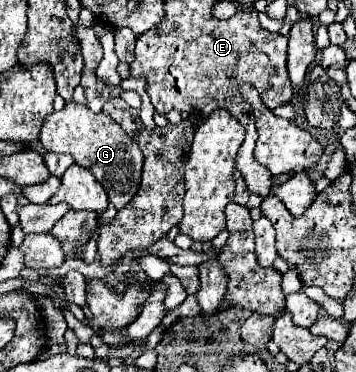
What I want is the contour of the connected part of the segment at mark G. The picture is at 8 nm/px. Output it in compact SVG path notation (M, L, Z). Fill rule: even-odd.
M66 102L62 110L46 116L40 132L40 144L48 152L70 154L76 160L76 164L90 170L108 192L108 200L118 210L124 208L138 190L144 160L142 152L138 144L122 128L118 128L118 124L114 124L114 120L110 120L110 116L106 116L104 112L96 114L84 104Z

